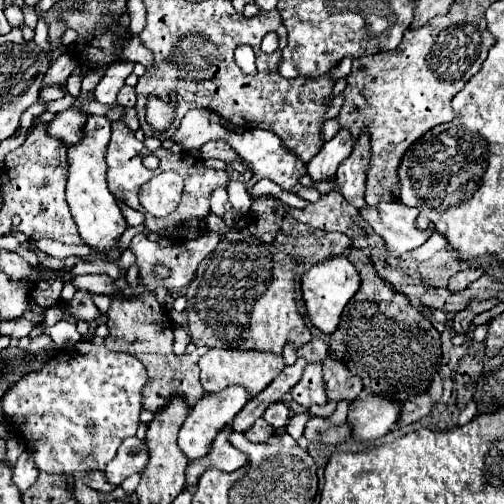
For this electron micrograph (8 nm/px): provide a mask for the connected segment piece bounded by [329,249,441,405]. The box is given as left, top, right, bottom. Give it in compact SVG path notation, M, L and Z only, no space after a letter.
M351 249L347 259L355 265L355 269L361 275L361 287L355 293L355 297L347 303L341 323L337 325L337 331L329 335L329 355L335 359L341 359L353 375L359 375L363 387L381 397L389 397L393 401L399 401L403 405L407 399L417 397L417 393L425 393L433 381L433 375L439 371L441 365L441 341L437 329L431 325L427 317L423 317L405 295L395 293L391 287L387 287L375 273L375 267L371 265L369 257L361 249Z

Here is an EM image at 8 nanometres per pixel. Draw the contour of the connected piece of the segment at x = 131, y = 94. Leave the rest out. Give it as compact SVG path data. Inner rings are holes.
M123 85L117 95L117 103L123 107L135 107L135 89L129 85Z

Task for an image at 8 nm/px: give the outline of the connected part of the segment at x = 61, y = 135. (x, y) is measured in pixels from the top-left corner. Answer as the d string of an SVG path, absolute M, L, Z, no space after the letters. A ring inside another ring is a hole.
M77 107L61 111L49 123L49 135L53 135L55 139L61 139L67 145L77 143L77 139L81 139L81 127L85 127L85 119L87 115Z

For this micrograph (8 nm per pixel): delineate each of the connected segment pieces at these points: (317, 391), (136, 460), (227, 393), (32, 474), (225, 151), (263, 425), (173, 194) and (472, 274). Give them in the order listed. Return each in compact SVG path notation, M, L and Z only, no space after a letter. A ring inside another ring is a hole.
M309 363L305 367L301 381L291 391L291 397L303 407L325 405L327 403L327 395L325 395L325 385L323 385L321 365L319 363Z
M129 437L123 441L123 445L119 447L115 459L111 459L103 473L105 473L105 479L119 487L129 475L133 473L141 473L147 465L147 459L149 459L149 453L147 453L147 445L145 441L139 441L137 437Z
M227 387L219 393L209 393L205 395L197 405L195 405L195 417L187 417L183 423L179 433L177 443L181 451L189 457L189 461L201 459L209 453L211 441L215 439L215 435L233 421L233 417L243 409L243 405L249 401L249 395L243 387Z
M25 451L17 463L13 465L13 483L17 485L17 489L23 493L25 489L29 489L35 481L37 481L37 465L33 463L33 457L29 455L29 451Z
M207 141L205 145L199 147L199 153L201 153L203 159L215 157L215 159L225 161L227 165L229 165L233 159L237 159L237 153L233 153L233 149L231 149L225 141Z
M257 419L251 429L245 431L245 437L251 441L251 443L263 443L265 439L269 439L273 435L273 427L265 421L265 419Z
M167 171L147 181L139 191L139 199L141 205L151 215L169 215L175 211L177 203L181 201L181 193L183 193L181 175Z
M465 269L465 271L459 271L459 273L455 273L455 275L449 279L449 287L447 287L447 289L449 289L451 293L463 291L463 289L467 289L469 283L477 281L483 273L485 273L483 269Z

